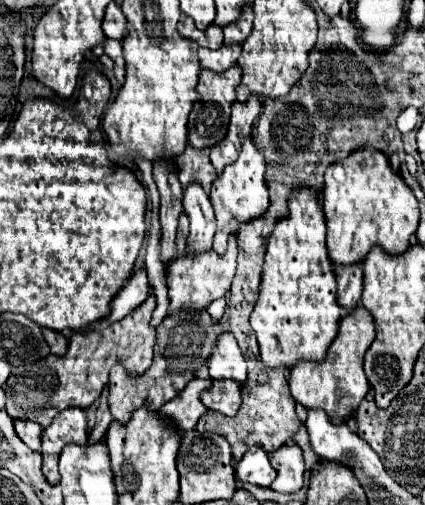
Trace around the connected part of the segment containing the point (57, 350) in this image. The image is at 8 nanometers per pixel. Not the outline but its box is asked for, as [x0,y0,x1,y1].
[42,328,68,354]

